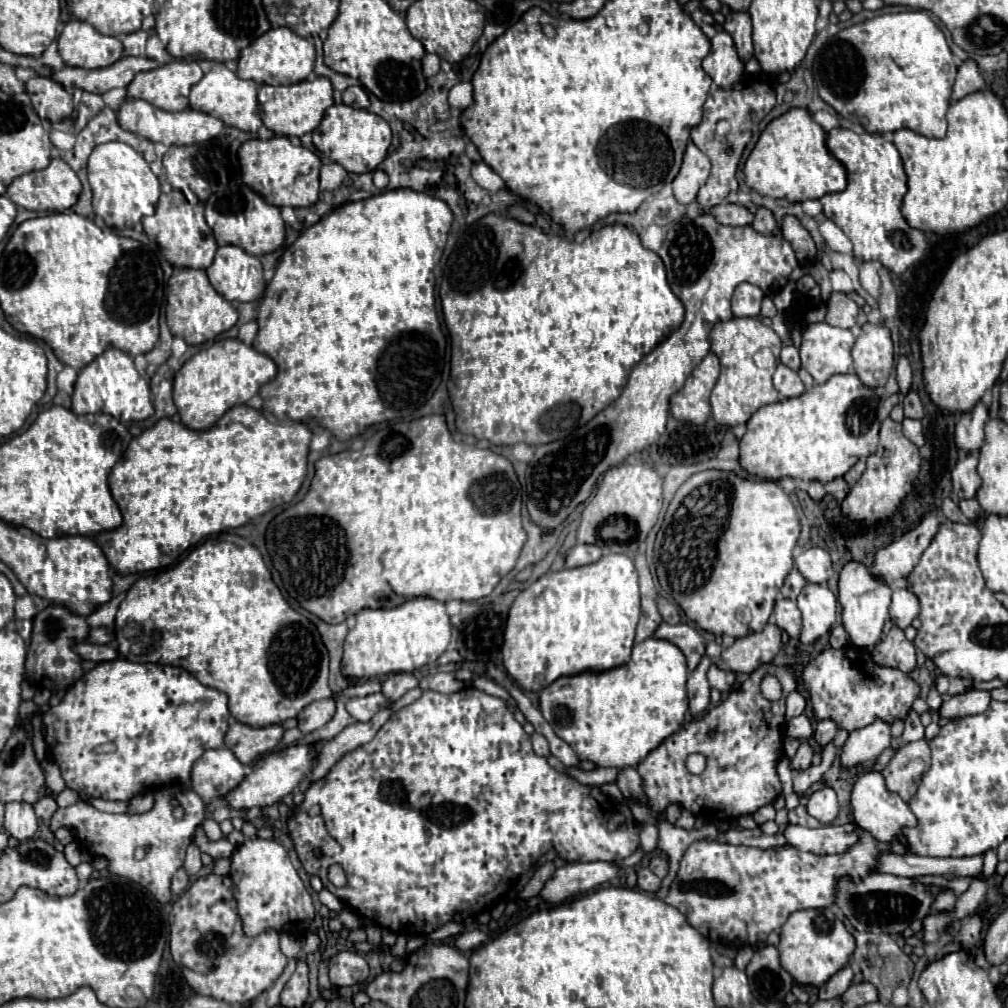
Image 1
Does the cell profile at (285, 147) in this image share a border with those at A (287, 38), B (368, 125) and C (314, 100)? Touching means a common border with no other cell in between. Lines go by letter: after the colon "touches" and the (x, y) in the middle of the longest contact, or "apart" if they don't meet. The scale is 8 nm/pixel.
A: apart
B: touches (317, 152)
C: touches (286, 136)

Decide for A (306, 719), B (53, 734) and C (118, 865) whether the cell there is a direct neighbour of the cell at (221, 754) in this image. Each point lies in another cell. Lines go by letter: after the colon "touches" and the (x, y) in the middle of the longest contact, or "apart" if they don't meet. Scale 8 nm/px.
A: apart
B: touches (198, 758)
C: touches (198, 795)

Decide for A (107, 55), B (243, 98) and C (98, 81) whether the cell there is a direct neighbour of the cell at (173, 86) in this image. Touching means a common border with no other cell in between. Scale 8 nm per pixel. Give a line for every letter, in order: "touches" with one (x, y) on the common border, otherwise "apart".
A: apart
B: touches (190, 91)
C: touches (140, 71)

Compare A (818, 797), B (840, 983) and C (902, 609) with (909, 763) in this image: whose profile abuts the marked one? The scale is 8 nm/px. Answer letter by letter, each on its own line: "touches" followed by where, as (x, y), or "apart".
A: apart
B: apart
C: apart

